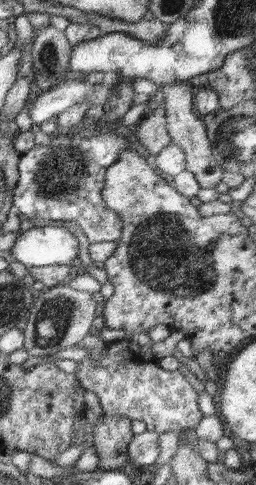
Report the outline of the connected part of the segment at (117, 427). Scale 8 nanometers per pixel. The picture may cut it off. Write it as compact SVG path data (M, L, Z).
M101 414L93 429L94 447L101 464L99 468L131 468L131 460L128 459L128 446L134 437L131 421L124 416Z

